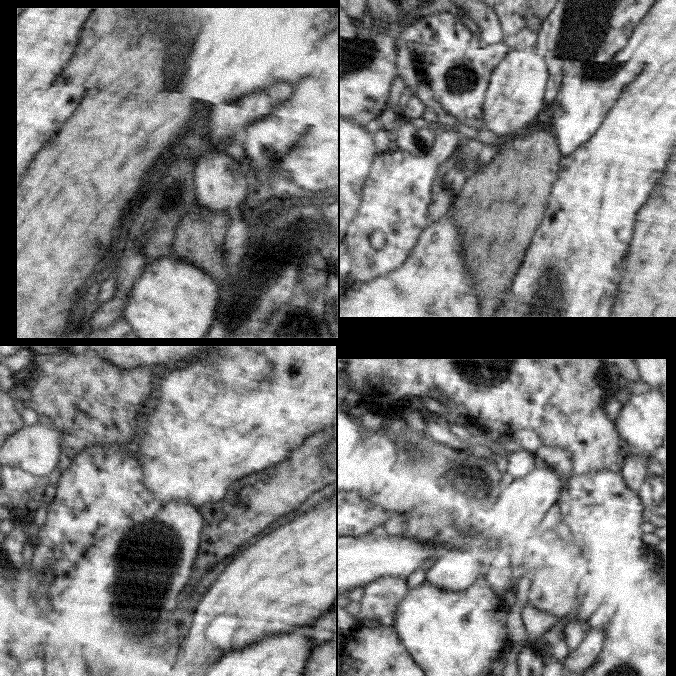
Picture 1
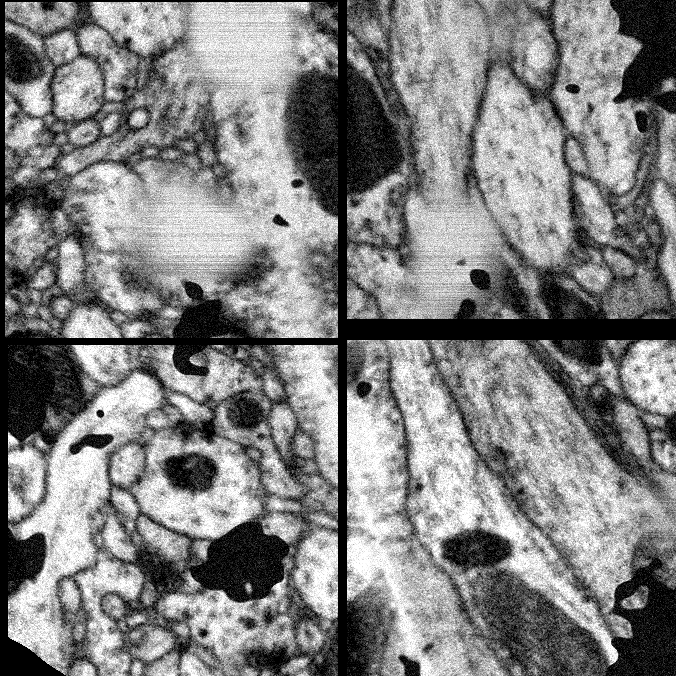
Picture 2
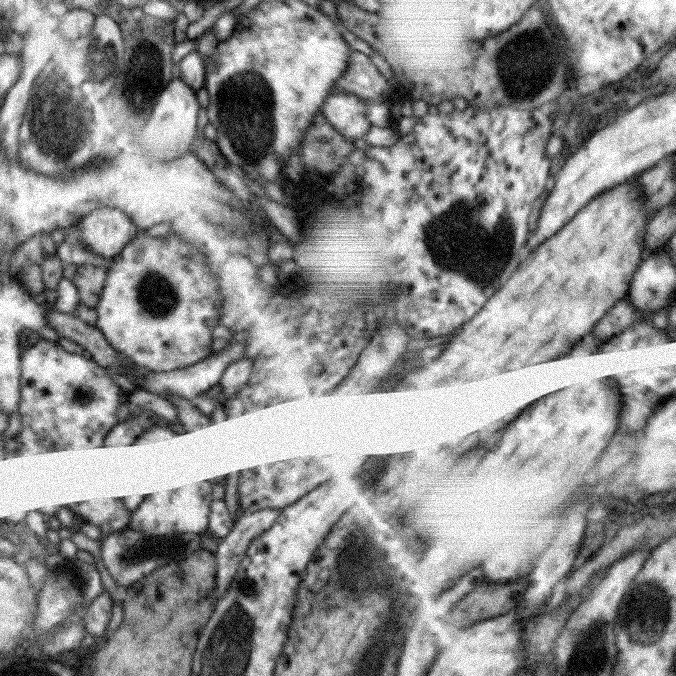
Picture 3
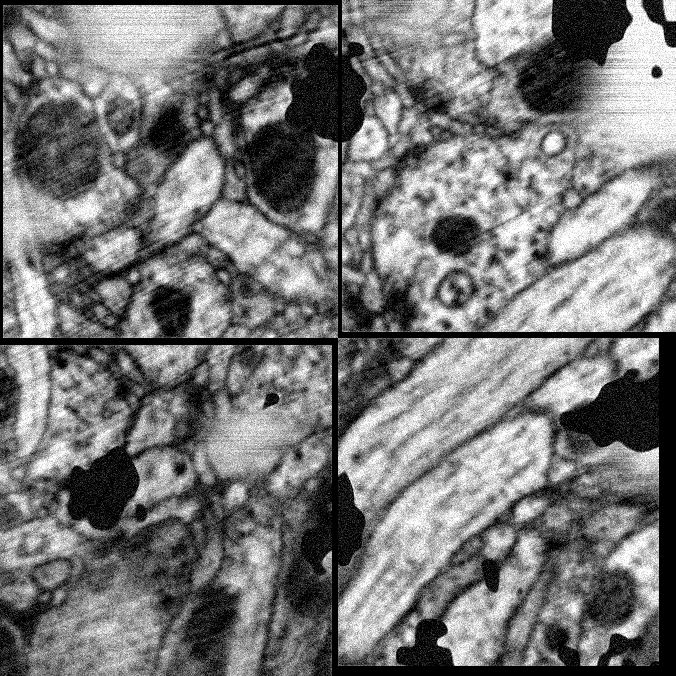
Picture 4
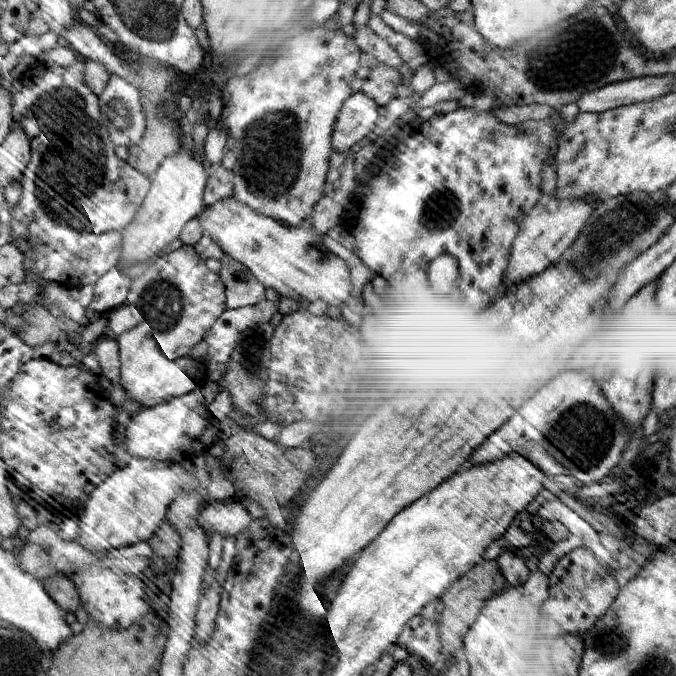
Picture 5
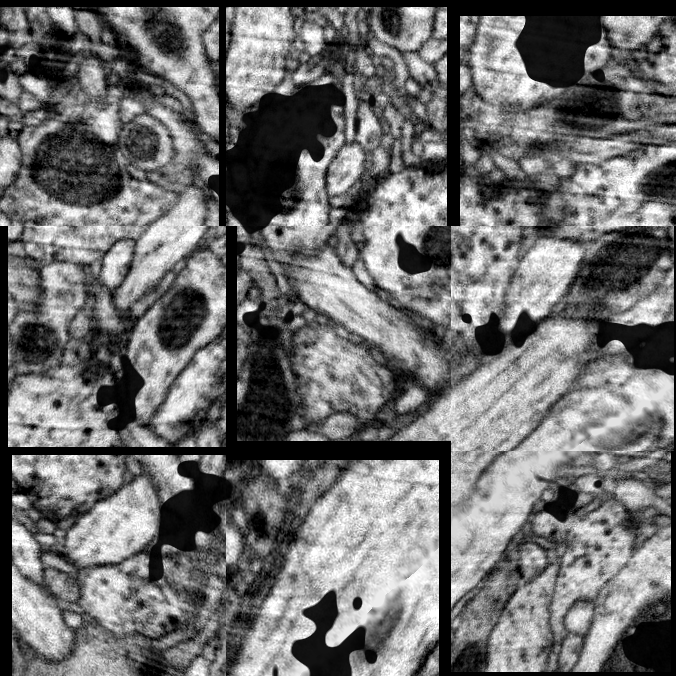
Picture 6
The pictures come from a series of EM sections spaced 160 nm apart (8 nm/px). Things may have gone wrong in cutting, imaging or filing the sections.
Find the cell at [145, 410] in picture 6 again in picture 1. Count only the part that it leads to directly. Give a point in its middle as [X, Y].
[458, 636]

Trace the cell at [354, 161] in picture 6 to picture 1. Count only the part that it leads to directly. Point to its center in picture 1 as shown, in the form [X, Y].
[35, 449]

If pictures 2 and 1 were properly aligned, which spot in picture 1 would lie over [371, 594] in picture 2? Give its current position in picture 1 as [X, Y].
[514, 146]

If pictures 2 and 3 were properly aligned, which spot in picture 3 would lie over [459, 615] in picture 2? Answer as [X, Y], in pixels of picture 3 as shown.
[195, 620]

